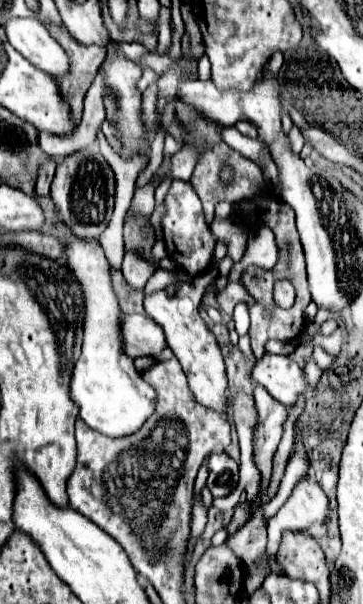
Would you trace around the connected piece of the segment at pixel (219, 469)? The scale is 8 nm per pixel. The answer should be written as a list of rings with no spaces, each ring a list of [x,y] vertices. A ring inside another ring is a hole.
[[[213,453],[209,457],[209,479],[207,487],[213,497],[227,497],[237,489],[239,465],[227,453]]]

